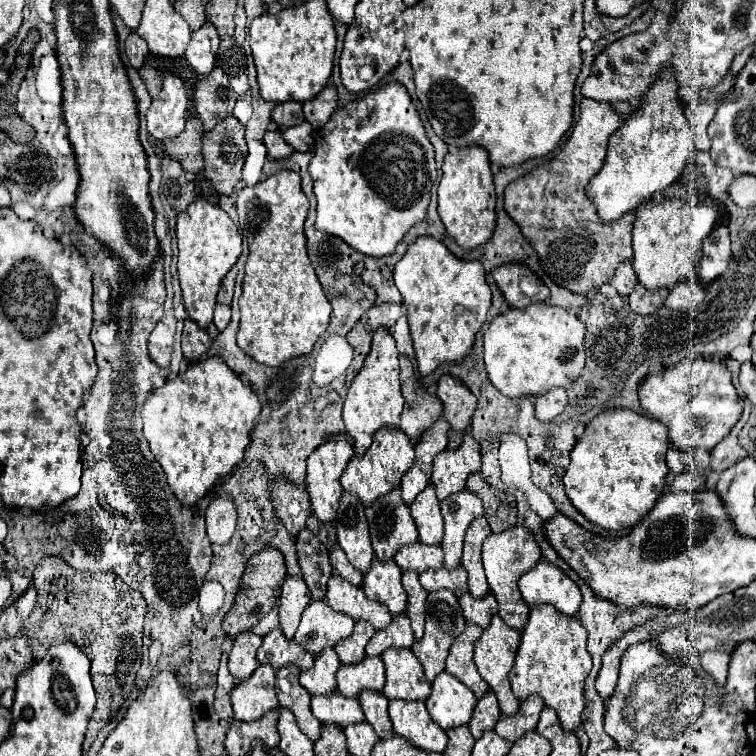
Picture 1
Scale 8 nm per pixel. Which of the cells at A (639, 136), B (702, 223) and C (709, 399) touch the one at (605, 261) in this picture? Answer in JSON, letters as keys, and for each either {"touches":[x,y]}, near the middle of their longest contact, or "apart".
{"A":{"touches":[597,173]},"B":{"touches":[631,235]},"C":"apart"}

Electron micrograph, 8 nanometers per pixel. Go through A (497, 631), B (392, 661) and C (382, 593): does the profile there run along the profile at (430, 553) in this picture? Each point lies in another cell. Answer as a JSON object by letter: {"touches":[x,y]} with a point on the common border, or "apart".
{"A":"apart","B":"apart","C":{"touches":[397,565]}}

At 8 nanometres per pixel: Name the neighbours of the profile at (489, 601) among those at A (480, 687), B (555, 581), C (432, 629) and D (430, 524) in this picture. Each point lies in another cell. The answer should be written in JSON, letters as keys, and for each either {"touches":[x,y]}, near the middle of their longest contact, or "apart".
{"A":{"touches":[475,625]},"B":"apart","C":{"touches":[461,610]},"D":"apart"}

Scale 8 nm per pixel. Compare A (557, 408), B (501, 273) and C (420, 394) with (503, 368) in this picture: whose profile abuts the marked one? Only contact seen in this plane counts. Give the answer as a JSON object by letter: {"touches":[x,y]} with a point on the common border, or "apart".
{"A":{"touches":[550,389]},"B":{"touches":[529,305]},"C":"apart"}

